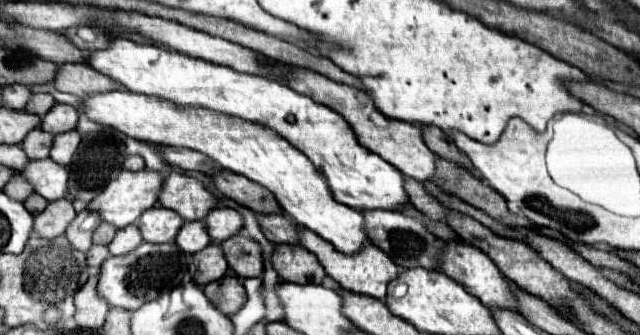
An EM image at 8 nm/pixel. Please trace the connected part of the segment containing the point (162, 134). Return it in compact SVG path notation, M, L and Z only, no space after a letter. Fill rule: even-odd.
M126 89L92 95L84 99L84 103L86 115L100 125L112 127L138 141L200 151L214 159L220 167L260 183L276 195L282 209L298 225L314 231L346 255L358 253L368 239L362 213L350 211L350 207L342 207L342 203L334 203L326 179L314 171L314 165L306 159L306 155L286 143L280 135L274 135L268 127L258 127L258 123L246 123L244 119L234 119L230 115L218 115L202 107L178 107L166 99L138 95Z

